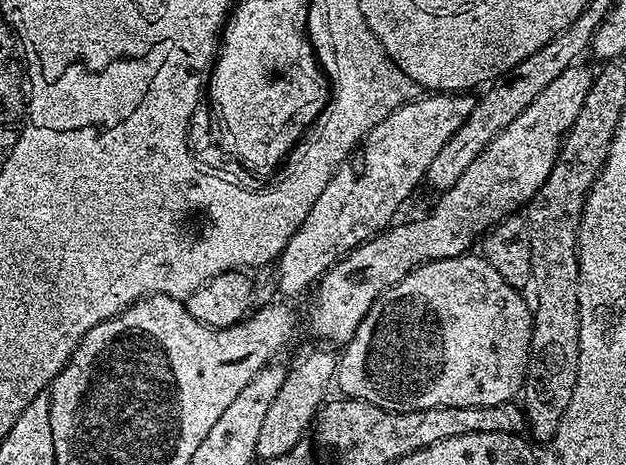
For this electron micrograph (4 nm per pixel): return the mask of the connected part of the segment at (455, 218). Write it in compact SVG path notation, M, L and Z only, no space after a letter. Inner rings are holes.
M572 65L557 76L553 82L541 90L513 122L465 167L461 179L453 183L451 189L442 194L443 197L431 209L428 217L419 217L416 221L407 221L404 225L395 223L386 231L375 237L370 237L364 245L352 249L346 257L340 257L332 269L328 269L319 278L314 286L315 298L311 301L311 329L319 337L324 337L332 346L346 346L353 339L361 319L369 311L375 300L381 296L390 285L396 285L405 275L409 275L418 265L424 261L436 261L437 259L449 259L450 257L462 257L468 252L471 244L478 242L488 231L495 228L504 218L520 210L533 194L540 189L541 184L549 177L553 169L553 163L559 154L562 140L577 119L577 114L584 106L585 98L592 86L594 72L587 67Z

